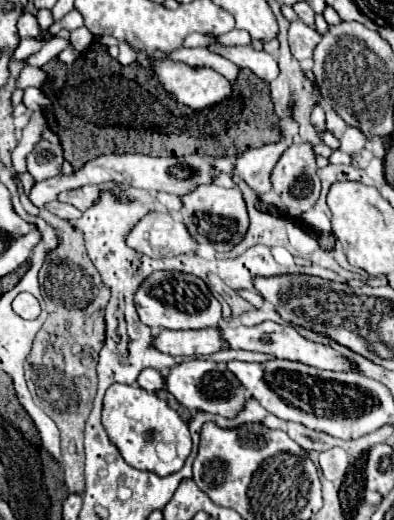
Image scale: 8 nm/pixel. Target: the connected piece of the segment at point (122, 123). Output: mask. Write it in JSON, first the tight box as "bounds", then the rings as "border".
{"bounds":[42,50,282,170],"border":[[[88,50],[74,64],[52,58],[44,70],[48,80],[42,88],[50,98],[58,134],[62,134],[64,158],[74,170],[98,154],[110,152],[138,152],[150,156],[186,156],[200,152],[232,156],[282,140],[280,118],[274,112],[268,82],[250,70],[240,70],[232,82],[232,96],[224,100],[226,104],[222,102],[204,110],[178,104],[170,92],[162,88],[152,68],[138,62],[122,66],[118,60],[106,56],[106,52]]]}

